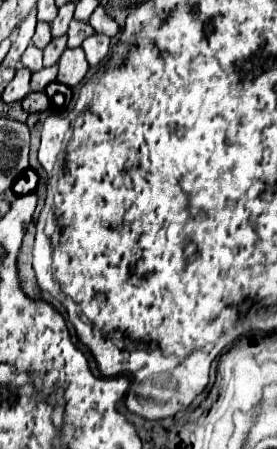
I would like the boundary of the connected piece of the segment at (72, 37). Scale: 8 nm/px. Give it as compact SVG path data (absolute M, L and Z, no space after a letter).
M74 19L70 23L70 29L68 29L68 47L80 47L82 41L86 37L90 37L90 35L94 35L92 27L88 23L84 23L84 21L76 21Z

